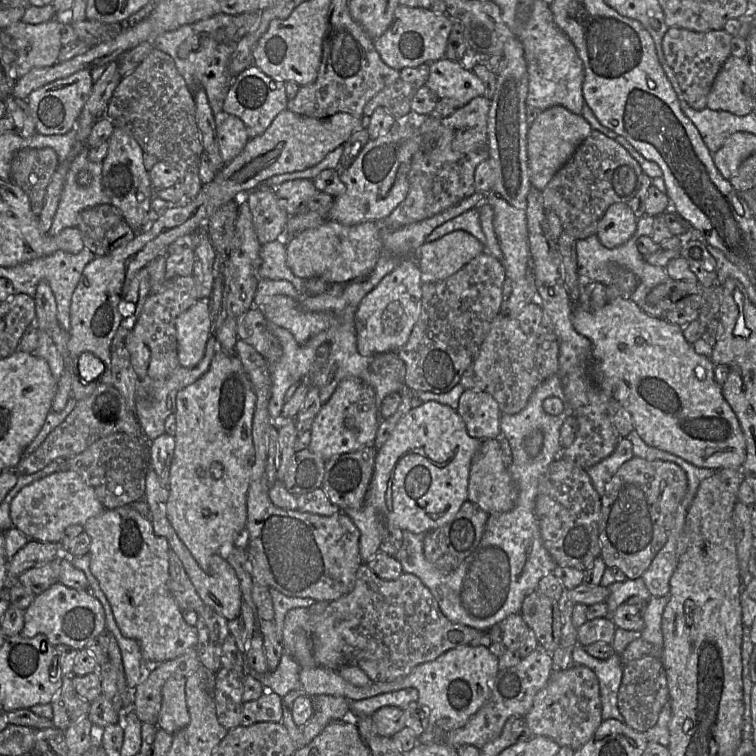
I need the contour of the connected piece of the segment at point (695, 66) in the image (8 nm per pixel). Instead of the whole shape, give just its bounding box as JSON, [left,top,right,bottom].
[662,28,733,110]

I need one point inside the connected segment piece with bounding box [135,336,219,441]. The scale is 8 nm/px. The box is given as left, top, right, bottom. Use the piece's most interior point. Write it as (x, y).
(155, 399)

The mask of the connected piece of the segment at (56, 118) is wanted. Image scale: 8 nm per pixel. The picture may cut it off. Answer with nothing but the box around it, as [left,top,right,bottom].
[26,69,93,135]

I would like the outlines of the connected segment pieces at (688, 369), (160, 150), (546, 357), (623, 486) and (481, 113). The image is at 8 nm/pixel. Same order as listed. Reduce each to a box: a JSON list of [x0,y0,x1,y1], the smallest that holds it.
[[572,298,746,469],[104,48,204,200],[460,301,559,414],[600,457,688,579],[381,95,491,229]]

